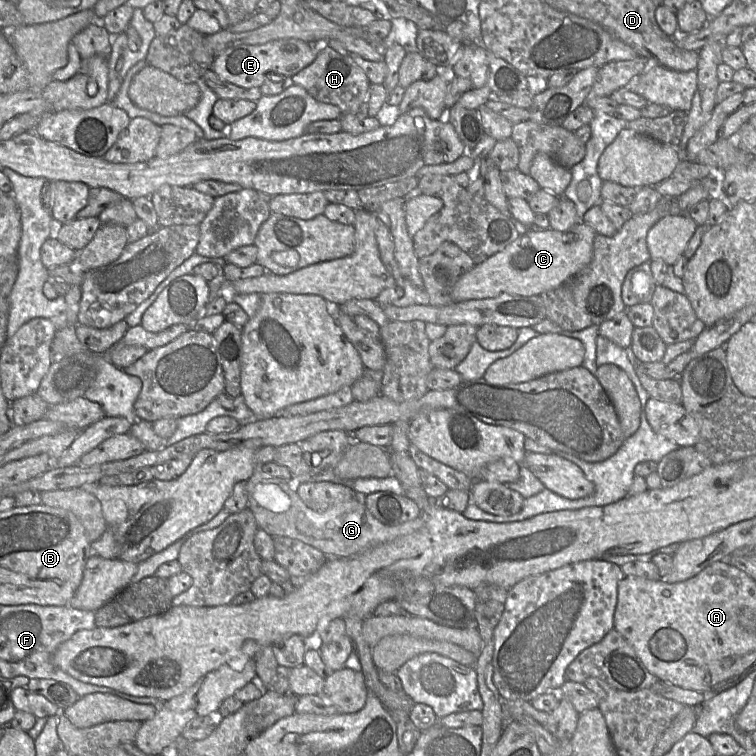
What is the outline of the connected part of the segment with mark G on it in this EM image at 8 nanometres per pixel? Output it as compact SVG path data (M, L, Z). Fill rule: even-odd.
M257 468L251 478L245 483L245 490L247 495L247 508L252 512L258 529L265 531L271 537L288 537L299 540L321 551L328 558L343 558L358 554L373 545L409 535L419 530L424 524L420 515L420 517L401 525L394 527L384 526L366 508L364 498L367 495L360 493L356 493L353 500L334 505L323 512L312 511L302 502L297 493L291 490L287 481L265 477Z

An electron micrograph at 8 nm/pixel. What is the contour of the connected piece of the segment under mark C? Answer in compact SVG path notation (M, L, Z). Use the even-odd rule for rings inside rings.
M582 222L565 232L551 228L530 229L503 251L463 274L450 290L453 303L493 298L500 294L534 296L554 289L591 262L596 234L593 228Z

